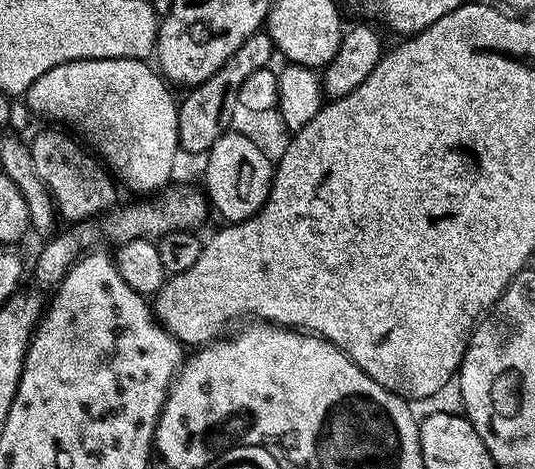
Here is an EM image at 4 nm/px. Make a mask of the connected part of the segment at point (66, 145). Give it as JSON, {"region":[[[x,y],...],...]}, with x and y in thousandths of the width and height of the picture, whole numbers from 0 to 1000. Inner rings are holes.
{"region":[[[116,275],[101,277],[108,279],[75,281],[65,296],[54,299],[54,309],[60,352],[67,352],[67,369],[75,369],[75,386],[101,422],[107,456],[114,465],[118,458],[120,465],[131,467],[123,471],[133,478],[142,478],[174,469],[207,448],[222,431],[222,401],[207,367],[136,286]]]}

